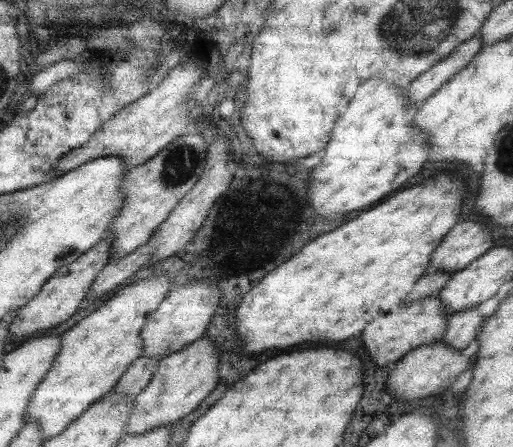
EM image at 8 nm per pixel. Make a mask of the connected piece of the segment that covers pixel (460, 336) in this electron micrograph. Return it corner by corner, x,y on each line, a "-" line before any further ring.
479,305
468,307
467,310
452,314
450,323
447,324
447,332
441,340
448,343
448,348
461,351
475,340
486,319
478,307

